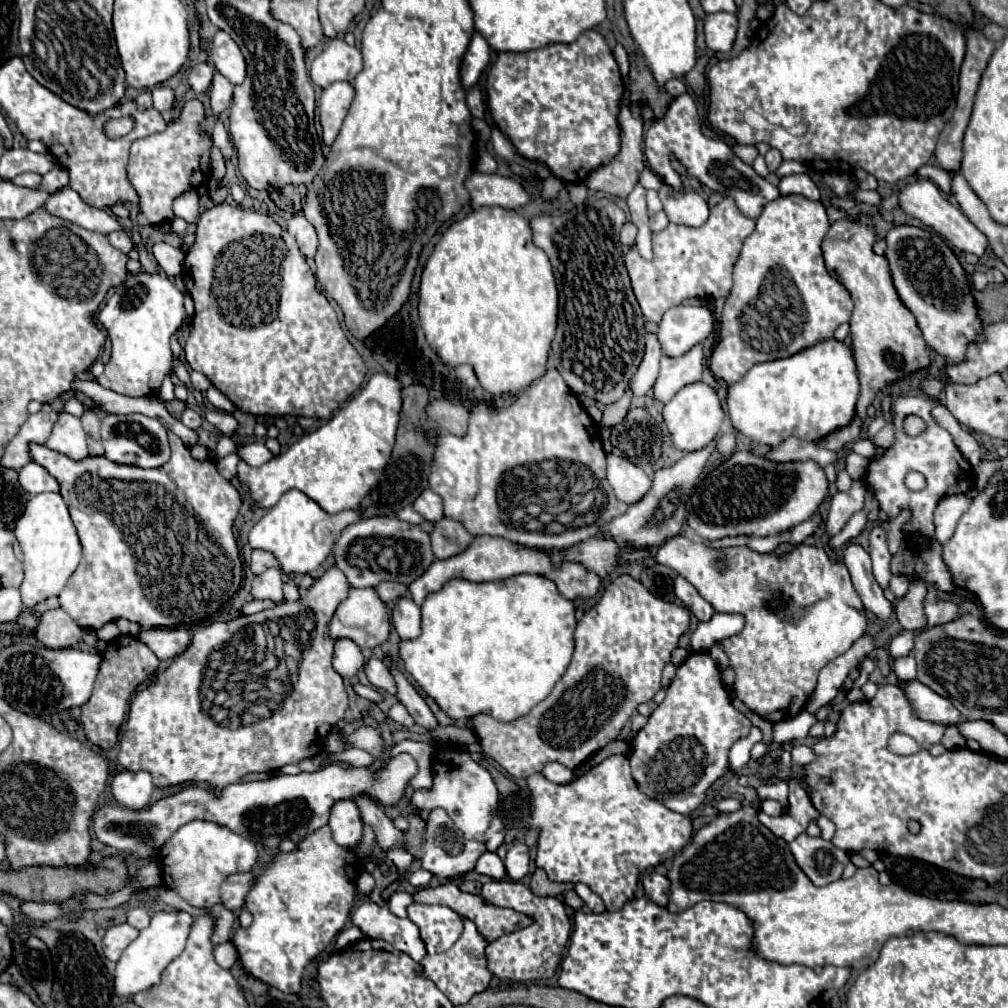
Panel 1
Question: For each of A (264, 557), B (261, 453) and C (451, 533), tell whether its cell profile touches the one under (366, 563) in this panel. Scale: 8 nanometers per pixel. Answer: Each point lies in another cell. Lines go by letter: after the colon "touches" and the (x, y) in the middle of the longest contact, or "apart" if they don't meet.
A: apart
B: apart
C: touches (430, 547)

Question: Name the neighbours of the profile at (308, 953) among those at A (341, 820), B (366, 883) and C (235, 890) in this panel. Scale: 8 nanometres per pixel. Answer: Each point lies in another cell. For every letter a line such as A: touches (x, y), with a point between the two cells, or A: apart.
A: touches (335, 840)
B: touches (356, 882)
C: touches (248, 891)

